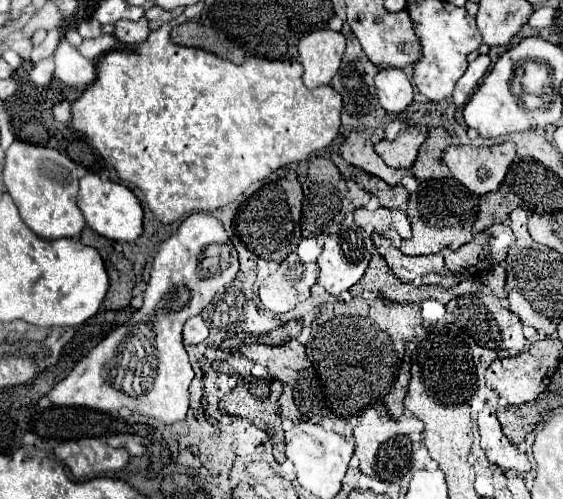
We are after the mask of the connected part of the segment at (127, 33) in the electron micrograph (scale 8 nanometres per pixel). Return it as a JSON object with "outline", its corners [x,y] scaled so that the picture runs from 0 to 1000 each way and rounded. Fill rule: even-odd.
{"outline":[[[250,34],[247,42],[208,42],[204,46],[204,62],[201,74],[229,94],[250,90],[250,82],[258,82],[258,74],[265,70],[265,50],[261,38]]]}

